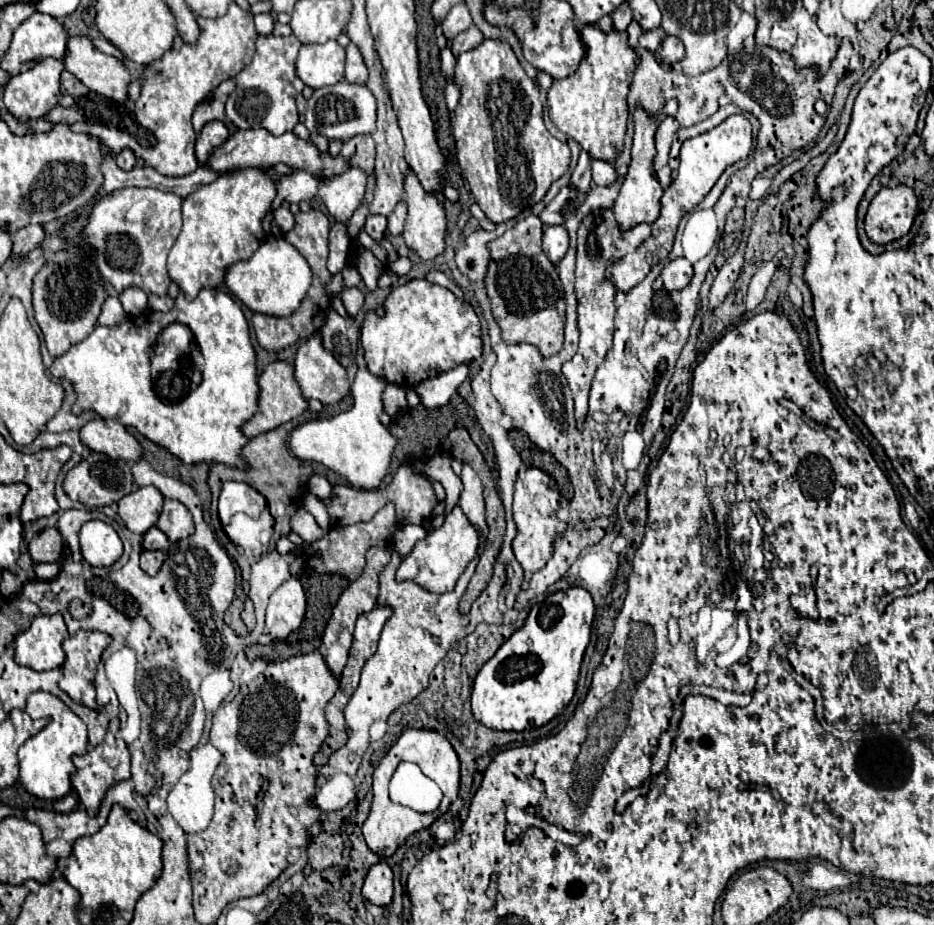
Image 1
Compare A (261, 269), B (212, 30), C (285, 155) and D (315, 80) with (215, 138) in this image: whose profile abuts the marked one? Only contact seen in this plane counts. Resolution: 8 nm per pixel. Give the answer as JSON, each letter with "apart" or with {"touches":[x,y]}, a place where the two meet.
{"A":"apart","B":{"touches":[195,152]},"C":{"touches":[214,149]},"D":"apart"}

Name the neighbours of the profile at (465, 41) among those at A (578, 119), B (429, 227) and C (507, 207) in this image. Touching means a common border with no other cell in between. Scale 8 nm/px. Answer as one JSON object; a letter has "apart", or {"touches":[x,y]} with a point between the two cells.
{"A":"apart","B":"apart","C":{"touches":[469,49]}}

